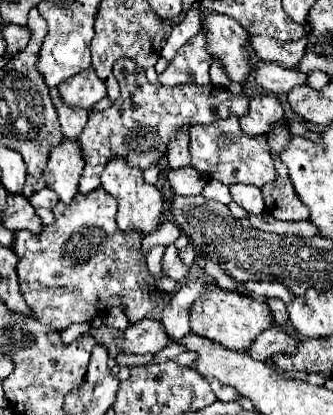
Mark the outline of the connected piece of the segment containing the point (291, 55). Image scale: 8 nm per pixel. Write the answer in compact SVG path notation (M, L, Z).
M305 25L305 35L297 41L291 43L279 43L277 39L271 37L253 37L251 45L253 51L259 59L263 61L271 61L271 63L279 63L281 67L299 67L301 59L305 57L305 47L309 43L309 35L311 35L311 25Z

